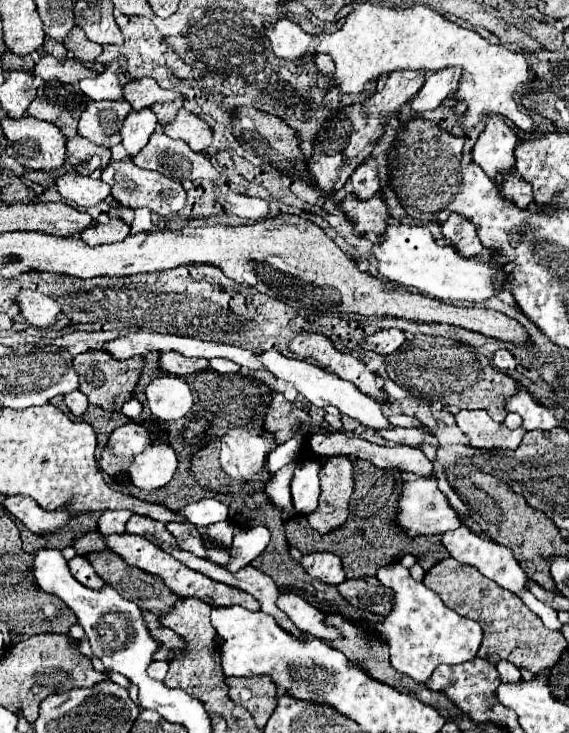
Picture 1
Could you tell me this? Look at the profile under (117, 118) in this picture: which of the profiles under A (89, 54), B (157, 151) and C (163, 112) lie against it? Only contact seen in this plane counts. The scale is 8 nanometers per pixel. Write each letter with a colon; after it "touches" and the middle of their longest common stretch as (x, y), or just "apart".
A: apart
B: apart
C: apart

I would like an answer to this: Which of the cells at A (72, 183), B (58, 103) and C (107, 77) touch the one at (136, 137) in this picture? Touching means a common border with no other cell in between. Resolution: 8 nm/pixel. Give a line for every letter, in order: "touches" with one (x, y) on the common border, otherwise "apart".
A: apart
B: apart
C: apart

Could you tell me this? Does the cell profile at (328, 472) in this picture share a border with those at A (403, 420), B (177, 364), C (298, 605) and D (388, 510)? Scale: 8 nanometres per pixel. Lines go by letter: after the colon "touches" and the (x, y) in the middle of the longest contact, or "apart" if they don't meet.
A: apart
B: apart
C: apart
D: touches (349, 506)

